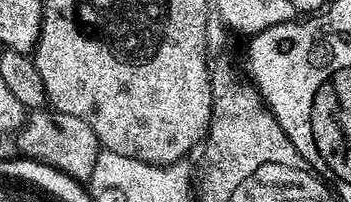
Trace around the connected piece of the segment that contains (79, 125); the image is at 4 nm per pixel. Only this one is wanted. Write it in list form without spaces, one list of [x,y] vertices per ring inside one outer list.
[[[52,109],[30,110],[20,131],[16,132],[16,139],[20,154],[26,160],[45,163],[78,181],[92,180],[95,161],[103,149],[87,121]]]

